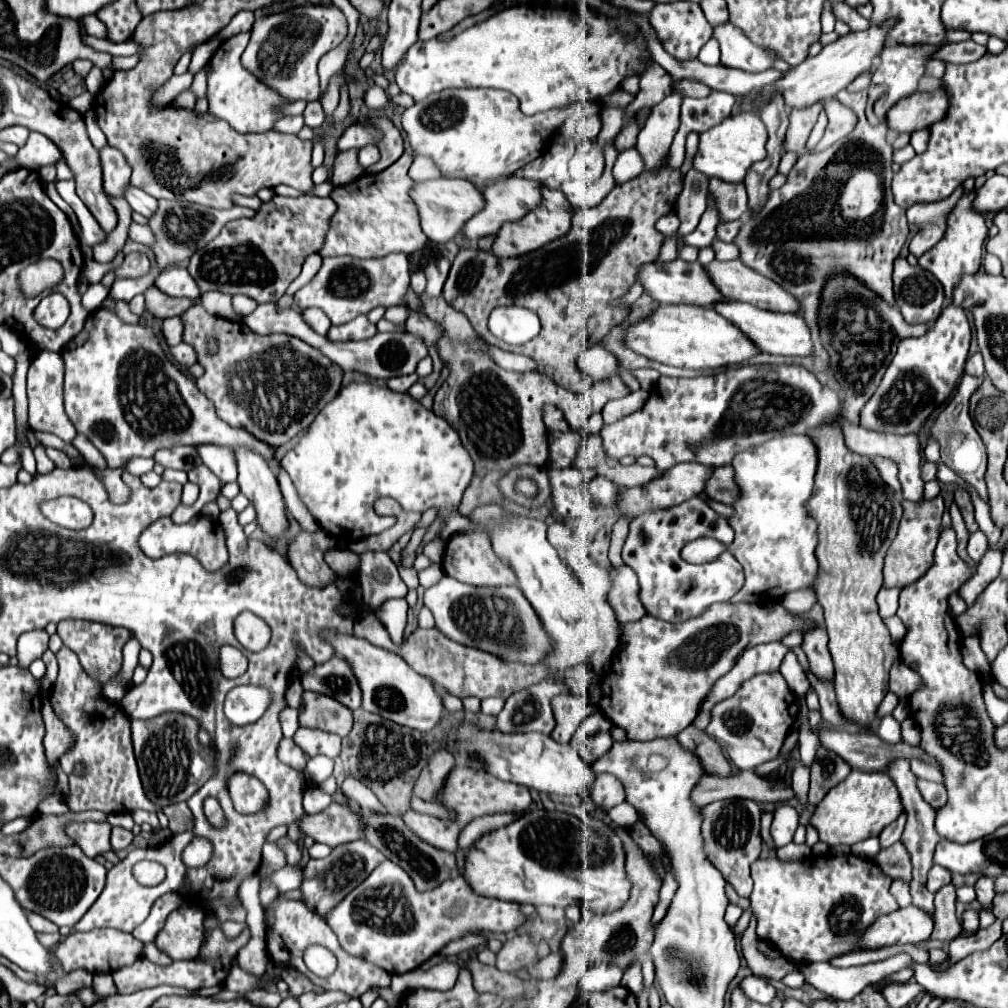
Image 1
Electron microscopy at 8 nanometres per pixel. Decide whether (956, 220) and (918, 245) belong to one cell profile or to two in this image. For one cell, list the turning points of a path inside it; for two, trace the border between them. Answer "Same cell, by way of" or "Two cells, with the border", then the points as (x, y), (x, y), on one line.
Two cells, with the border (918, 258), (929, 251), (929, 249), (932, 249), (941, 240), (941, 237), (945, 234), (946, 216), (957, 204), (960, 196), (964, 194)

